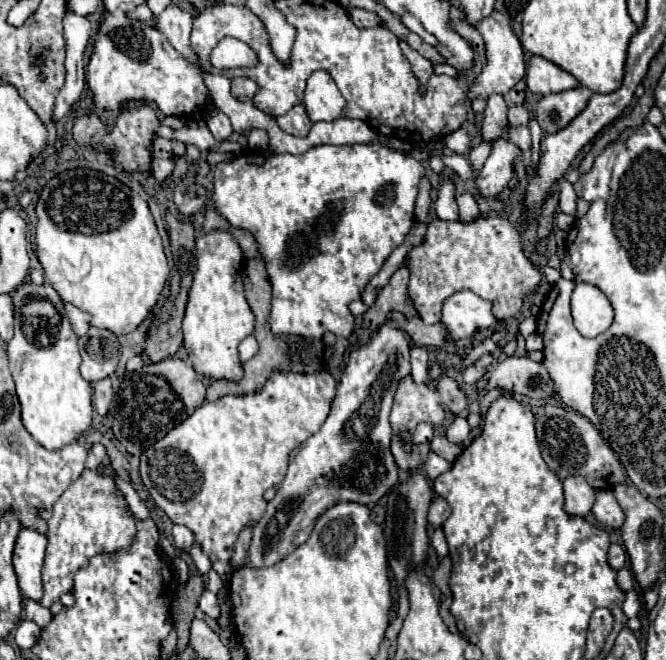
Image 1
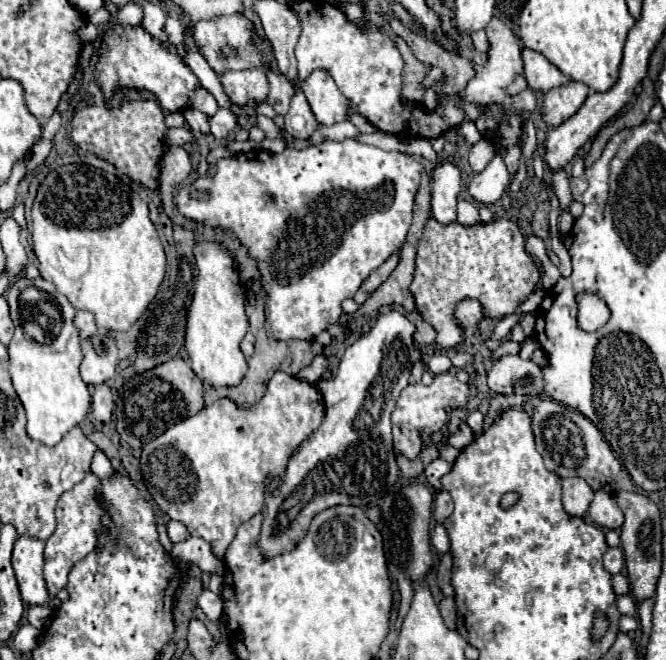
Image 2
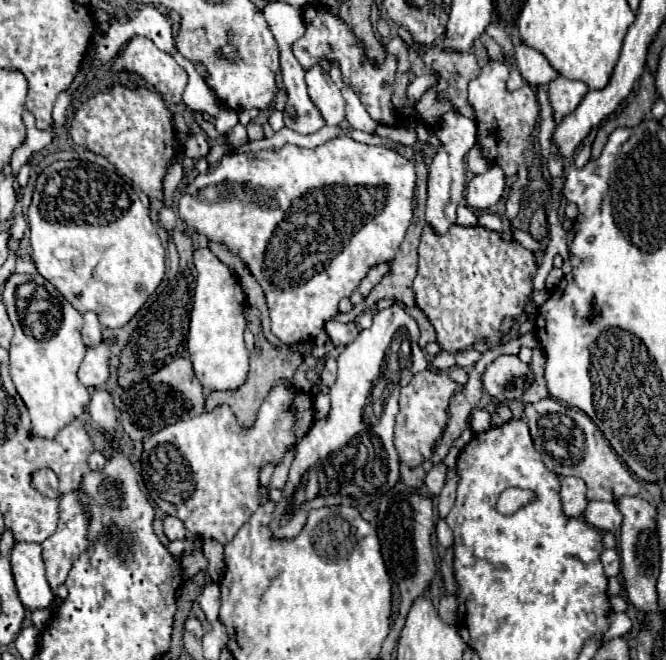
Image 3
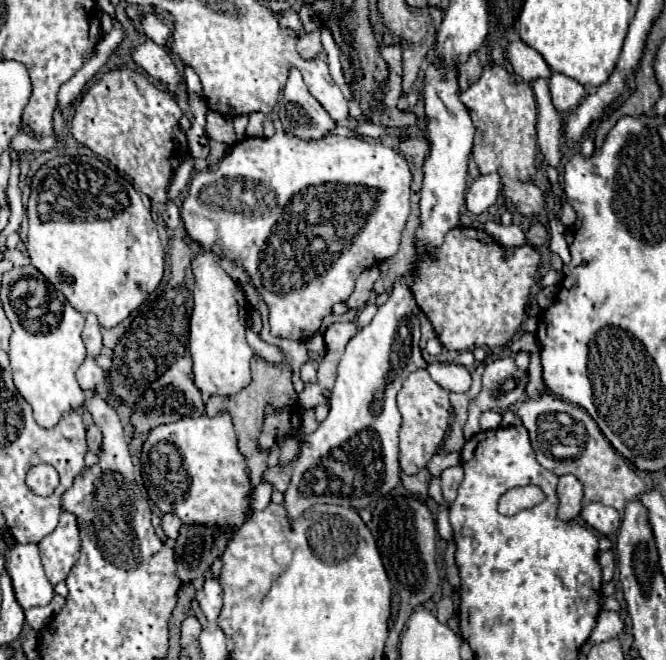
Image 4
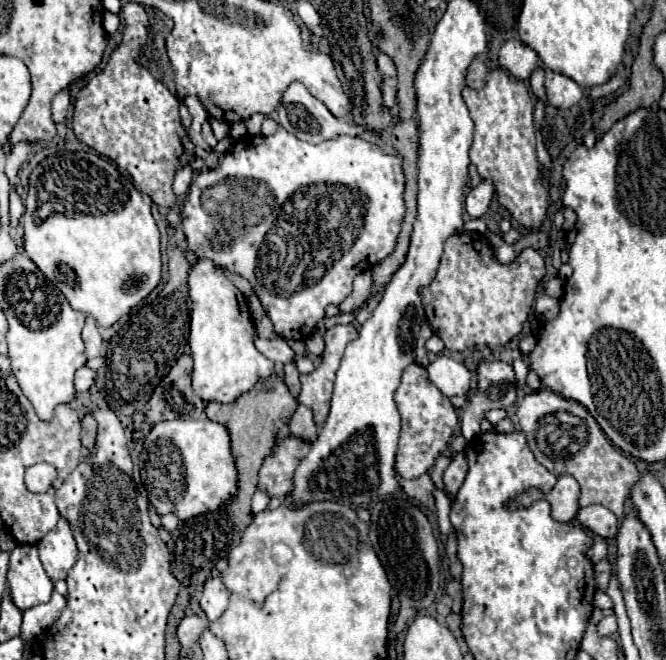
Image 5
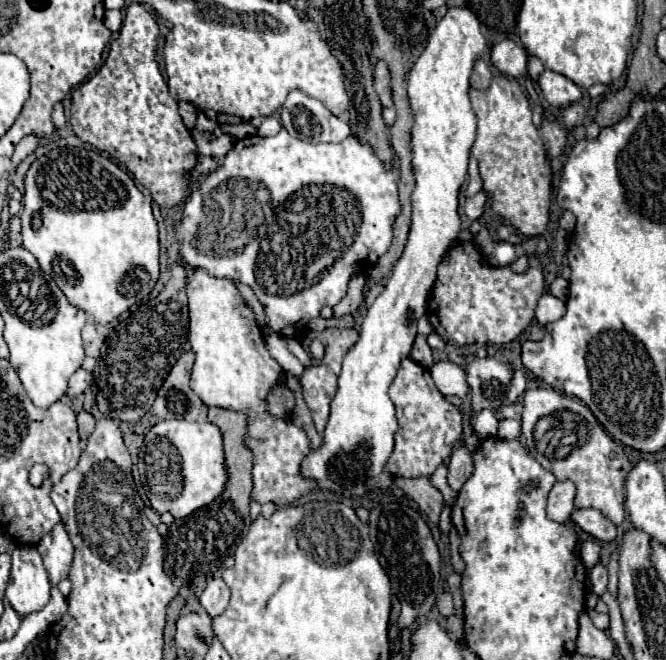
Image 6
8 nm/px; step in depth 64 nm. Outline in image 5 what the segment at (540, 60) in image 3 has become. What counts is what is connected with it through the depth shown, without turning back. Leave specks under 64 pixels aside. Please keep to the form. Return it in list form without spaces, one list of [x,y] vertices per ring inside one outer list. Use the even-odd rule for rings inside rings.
[[[508,40],[500,48],[500,66],[506,68],[518,80],[528,80],[534,70],[544,68],[538,54],[520,40]]]

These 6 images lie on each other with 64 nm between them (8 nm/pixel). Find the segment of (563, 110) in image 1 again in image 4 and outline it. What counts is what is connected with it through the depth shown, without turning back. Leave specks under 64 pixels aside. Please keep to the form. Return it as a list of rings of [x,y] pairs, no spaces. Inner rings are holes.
[[[552,74],[548,78],[548,84],[550,84],[552,102],[554,102],[554,106],[556,106],[556,110],[560,114],[574,110],[582,102],[582,98],[586,94],[586,88],[580,82],[572,80],[572,78],[564,76],[564,74]]]

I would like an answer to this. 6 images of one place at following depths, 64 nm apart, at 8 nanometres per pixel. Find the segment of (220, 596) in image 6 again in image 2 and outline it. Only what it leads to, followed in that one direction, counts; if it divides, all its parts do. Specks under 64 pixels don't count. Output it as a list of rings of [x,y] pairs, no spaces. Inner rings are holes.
[[[204,590],[204,592],[200,594],[198,606],[200,606],[202,612],[206,614],[206,618],[212,620],[212,622],[216,622],[216,620],[220,618],[220,614],[222,614],[222,602],[220,602],[220,598],[218,598],[216,594],[212,594],[210,590]]]

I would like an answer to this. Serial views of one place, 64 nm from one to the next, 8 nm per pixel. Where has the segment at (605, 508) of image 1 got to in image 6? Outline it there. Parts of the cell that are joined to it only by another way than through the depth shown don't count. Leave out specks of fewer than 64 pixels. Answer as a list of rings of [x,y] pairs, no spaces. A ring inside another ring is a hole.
[[[580,508],[572,512],[572,520],[588,534],[598,540],[610,542],[616,538],[616,524],[596,508]]]

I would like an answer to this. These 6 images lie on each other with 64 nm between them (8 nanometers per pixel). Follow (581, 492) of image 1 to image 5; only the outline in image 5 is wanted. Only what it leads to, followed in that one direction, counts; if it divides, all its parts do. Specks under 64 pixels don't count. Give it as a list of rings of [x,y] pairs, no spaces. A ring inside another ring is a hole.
[[[560,476],[552,492],[548,494],[548,502],[552,504],[552,518],[560,522],[574,520],[578,512],[578,498],[580,486],[572,476]]]

